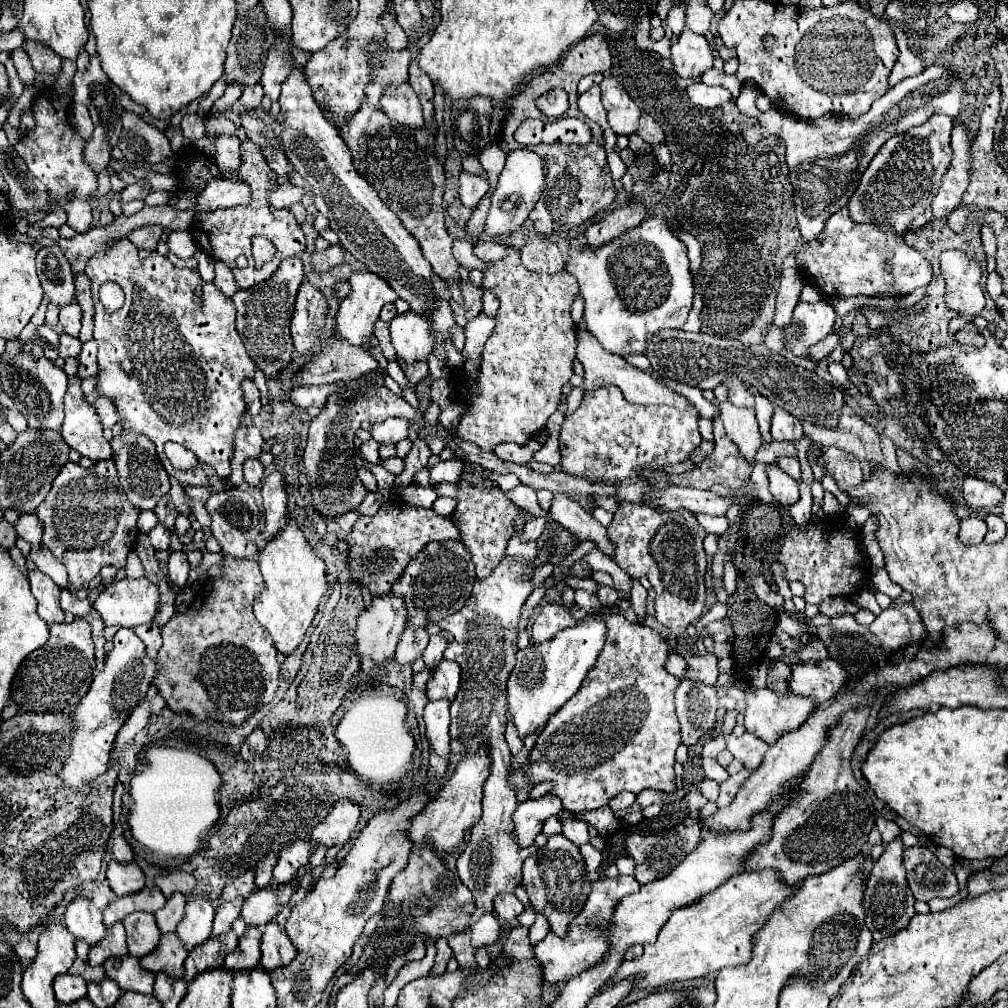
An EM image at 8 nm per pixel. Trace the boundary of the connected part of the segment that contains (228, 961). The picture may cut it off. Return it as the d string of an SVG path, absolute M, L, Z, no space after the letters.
M247 928L245 934L239 938L239 944L233 952L227 954L225 958L225 966L229 970L247 970L251 966L259 964L259 940L261 940L261 928Z

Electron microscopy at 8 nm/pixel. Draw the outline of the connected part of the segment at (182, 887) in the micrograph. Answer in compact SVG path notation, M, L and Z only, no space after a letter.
M175 870L169 872L165 876L157 876L155 884L161 888L161 892L171 898L173 892L183 892L183 894L191 894L195 888L195 878L183 870Z

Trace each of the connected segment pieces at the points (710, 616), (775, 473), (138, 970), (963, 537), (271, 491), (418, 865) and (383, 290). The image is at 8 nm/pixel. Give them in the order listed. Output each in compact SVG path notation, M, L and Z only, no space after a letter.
M716 603L706 614L702 615L695 623L695 628L699 632L705 628L709 623L722 620L727 615L728 607L726 604Z
M771 464L765 468L767 478L769 478L769 492L773 494L773 498L783 504L783 506L791 506L799 500L799 490L797 490L797 482L785 474L777 464Z
M131 954L113 956L113 958L107 958L103 966L107 970L107 976L113 978L123 992L125 990L133 990L141 994L153 992L155 974L151 974L149 970L143 970L137 956L131 956Z
M963 518L959 540L967 544L981 544L985 538L985 532L987 532L987 524L983 518Z
M273 470L263 482L263 508L265 508L265 540L279 532L281 522L287 512L287 482L281 470Z
M415 842L409 852L409 864L405 870L401 870L389 890L389 902L391 904L403 904L405 898L417 898L419 906L431 908L429 914L415 918L415 926L407 928L407 932L419 932L423 938L449 938L453 932L465 930L471 910L473 910L473 898L467 886L459 880L455 872L445 868L445 864L437 858L437 852L431 850L427 842Z
M353 272L349 278L351 294L341 302L337 312L337 334L347 338L353 346L367 346L369 336L373 332L373 324L379 318L379 312L385 304L395 302L399 296L397 292L377 274L373 272Z

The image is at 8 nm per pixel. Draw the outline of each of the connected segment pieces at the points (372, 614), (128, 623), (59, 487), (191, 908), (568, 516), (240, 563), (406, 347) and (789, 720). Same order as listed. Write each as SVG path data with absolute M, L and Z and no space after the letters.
M387 592L383 596L373 596L371 606L367 606L357 618L357 652L359 656L371 656L375 662L385 662L393 658L401 632L407 624L407 608L405 600L399 594Z
M149 578L111 582L93 602L105 626L133 628L153 620L159 608L159 588Z
M113 460L95 462L91 468L67 462L53 480L47 498L37 508L37 516L43 522L41 542L65 564L69 584L81 590L99 574L101 566L113 564L119 570L125 566L125 558L139 534L139 512L141 510L127 500L123 486L119 486Z
M195 898L187 902L185 916L177 926L177 934L189 950L193 950L199 942L205 942L205 938L211 936L213 916L215 908L209 898Z
M559 494L553 500L553 506L549 510L551 518L555 522L563 524L571 534L581 536L581 540L593 540L603 554L613 554L613 544L607 538L607 528L601 526L579 502L573 502L571 498Z
M223 556L223 578L209 578L197 590L187 612L177 612L163 628L155 684L173 712L189 712L197 720L213 718L239 726L277 692L279 662L271 634L253 616L255 594L263 588L259 564Z
M411 310L405 314L397 314L391 320L391 342L395 352L403 360L425 360L427 354L433 350L435 342L429 318Z
M747 688L745 690L745 700L747 700L747 710L745 710L745 730L755 734L767 744L775 744L781 734L787 734L789 730L795 730L801 726L807 716L813 712L813 702L811 698L799 698L791 692L785 692L783 696L775 694L773 690L755 690Z

